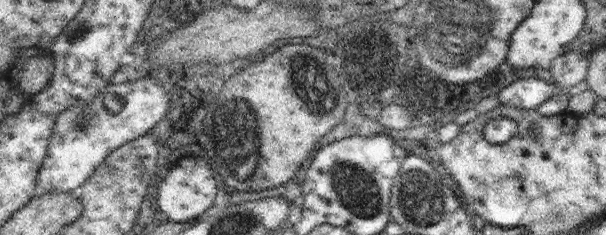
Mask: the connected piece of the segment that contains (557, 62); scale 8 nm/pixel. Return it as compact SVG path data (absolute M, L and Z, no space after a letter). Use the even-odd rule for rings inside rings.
M570 49L552 62L550 72L559 88L569 89L582 81L587 81L588 68L589 60L586 60L580 51Z

